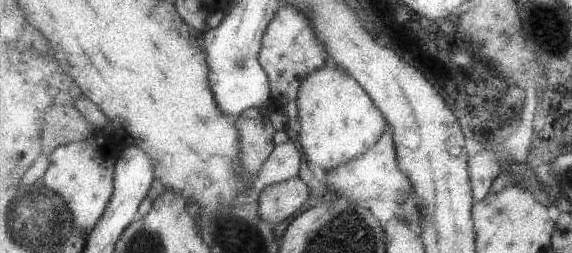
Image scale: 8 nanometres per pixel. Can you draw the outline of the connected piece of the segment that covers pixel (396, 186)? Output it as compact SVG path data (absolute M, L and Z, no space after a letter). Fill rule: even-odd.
M392 129L368 153L326 174L326 179L330 182L330 192L336 192L338 197L345 196L354 203L367 204L382 225L398 214L399 206L407 202L406 198L413 188L412 180L400 169L399 152Z

